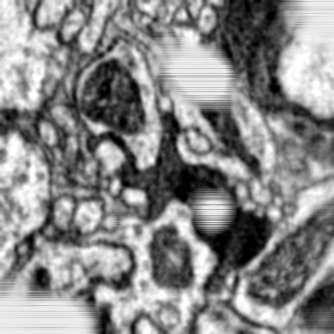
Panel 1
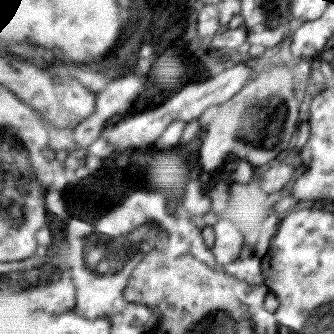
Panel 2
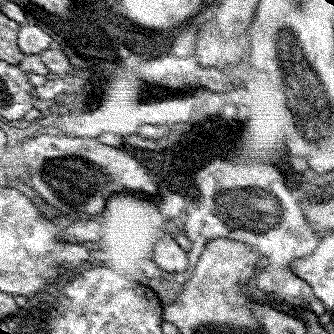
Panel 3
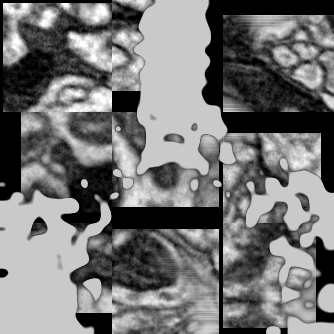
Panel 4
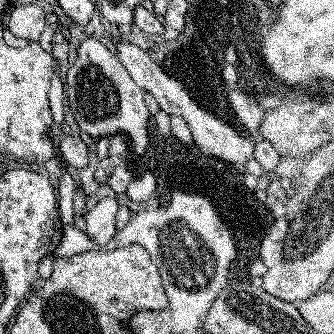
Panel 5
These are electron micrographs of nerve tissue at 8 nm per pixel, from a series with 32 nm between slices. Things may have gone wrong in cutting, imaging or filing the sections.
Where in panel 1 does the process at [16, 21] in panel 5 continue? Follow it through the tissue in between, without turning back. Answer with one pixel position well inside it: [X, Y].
[51, 11]

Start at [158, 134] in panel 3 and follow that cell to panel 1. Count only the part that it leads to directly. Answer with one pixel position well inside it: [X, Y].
[198, 143]

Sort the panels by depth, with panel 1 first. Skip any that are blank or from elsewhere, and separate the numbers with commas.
1, 4, 3, 2, 5

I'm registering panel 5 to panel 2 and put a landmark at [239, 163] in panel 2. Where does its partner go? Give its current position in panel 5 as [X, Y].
[110, 143]

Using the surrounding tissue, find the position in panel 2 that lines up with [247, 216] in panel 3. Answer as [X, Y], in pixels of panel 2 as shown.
[117, 249]

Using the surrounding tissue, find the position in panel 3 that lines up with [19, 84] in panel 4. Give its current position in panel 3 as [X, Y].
[207, 144]

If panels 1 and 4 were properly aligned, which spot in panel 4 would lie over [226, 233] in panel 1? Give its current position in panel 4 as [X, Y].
[103, 183]

